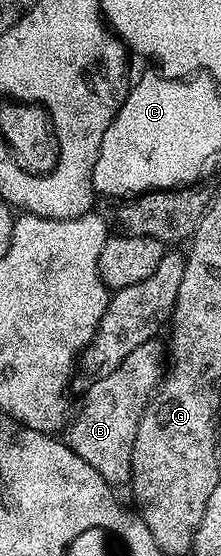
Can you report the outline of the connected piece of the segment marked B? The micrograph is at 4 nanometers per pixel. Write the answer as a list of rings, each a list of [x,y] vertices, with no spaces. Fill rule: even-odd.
[[[154,338],[143,342],[143,346],[131,350],[131,354],[127,354],[127,358],[123,358],[121,365],[111,370],[111,374],[96,377],[81,400],[81,409],[78,412],[76,409],[75,415],[68,421],[67,431],[63,436],[65,443],[71,450],[75,450],[75,454],[79,454],[79,458],[83,458],[83,462],[95,466],[95,470],[103,474],[110,486],[118,486],[117,484],[121,483],[124,485],[130,479],[132,446],[135,445],[135,434],[139,429],[140,419],[143,418],[145,408],[148,407],[155,389],[167,371],[167,348],[159,341],[160,339]]]

